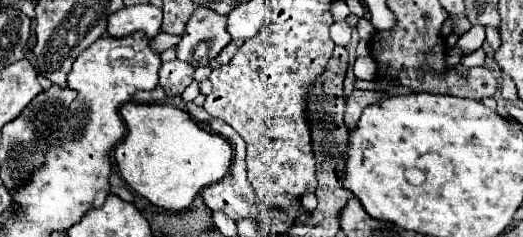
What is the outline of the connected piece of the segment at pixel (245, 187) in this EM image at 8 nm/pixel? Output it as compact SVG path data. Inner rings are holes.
M209 119L203 123L211 133L217 133L221 137L225 137L231 147L233 147L233 161L231 161L231 167L229 167L229 173L217 181L215 185L209 185L203 189L203 201L205 205L211 209L211 211L221 211L225 213L229 219L233 221L239 221L239 219L249 219L249 221L255 221L255 211L259 211L259 199L255 199L255 191L251 191L251 183L247 181L247 171L245 171L245 143L243 139L235 133L235 129L231 129L227 123L223 123L221 119Z

